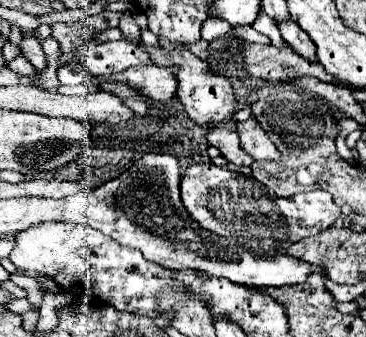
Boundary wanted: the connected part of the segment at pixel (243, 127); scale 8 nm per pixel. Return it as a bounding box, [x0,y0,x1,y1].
[238,118,280,160]

